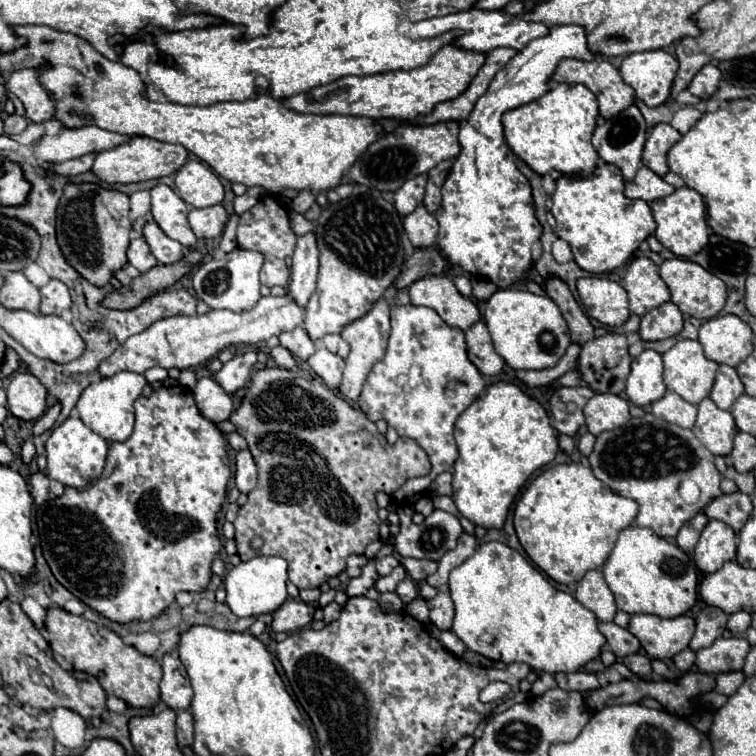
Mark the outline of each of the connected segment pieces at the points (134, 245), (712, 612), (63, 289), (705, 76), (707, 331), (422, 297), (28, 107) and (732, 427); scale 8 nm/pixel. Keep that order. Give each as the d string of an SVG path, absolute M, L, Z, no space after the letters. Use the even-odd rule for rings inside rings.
M144 238L130 240L126 256L128 256L128 264L132 264L134 268L138 268L140 272L146 272L152 266L156 266L156 258L152 256L152 252L150 252L148 244L144 242Z
M704 606L696 616L696 634L690 642L690 648L696 652L704 646L710 646L716 638L724 634L728 614L716 606Z
M50 280L46 286L40 288L42 294L42 304L40 312L42 314L60 314L64 308L70 308L70 292L68 286L60 280Z
M706 64L694 76L688 90L690 90L690 94L694 94L698 98L712 98L718 90L718 84L720 84L720 70L714 64Z
M716 316L702 324L698 342L708 360L736 368L752 354L752 328L738 316Z
M432 276L414 282L410 286L410 300L414 306L436 310L438 316L452 328L466 330L480 320L476 304L464 298L446 276Z
M24 68L14 72L6 80L6 90L18 96L24 104L24 118L30 122L46 122L54 116L54 102L48 100L48 94L38 84L38 72L32 68Z
M704 398L698 404L698 420L692 432L714 456L728 456L738 428L730 412L720 410L710 398Z

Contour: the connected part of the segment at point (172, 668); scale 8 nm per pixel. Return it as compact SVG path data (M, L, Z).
M166 654L162 660L164 676L160 682L160 700L174 712L188 710L192 702L192 686L188 674L176 654Z

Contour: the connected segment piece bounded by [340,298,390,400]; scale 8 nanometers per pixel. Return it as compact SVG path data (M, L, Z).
M386 298L376 300L374 306L362 318L346 324L340 336L350 344L350 354L346 358L346 368L344 368L344 378L342 378L342 384L340 384L340 392L342 392L344 398L358 400L368 372L372 370L372 366L380 358L384 358L384 352L386 352L386 344L388 344L388 336L390 336L390 304L388 304L388 300Z

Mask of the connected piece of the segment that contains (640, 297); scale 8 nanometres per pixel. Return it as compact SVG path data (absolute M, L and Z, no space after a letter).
M644 256L632 260L622 286L628 292L630 312L636 316L644 316L648 310L670 300L668 286L660 278L658 266Z

